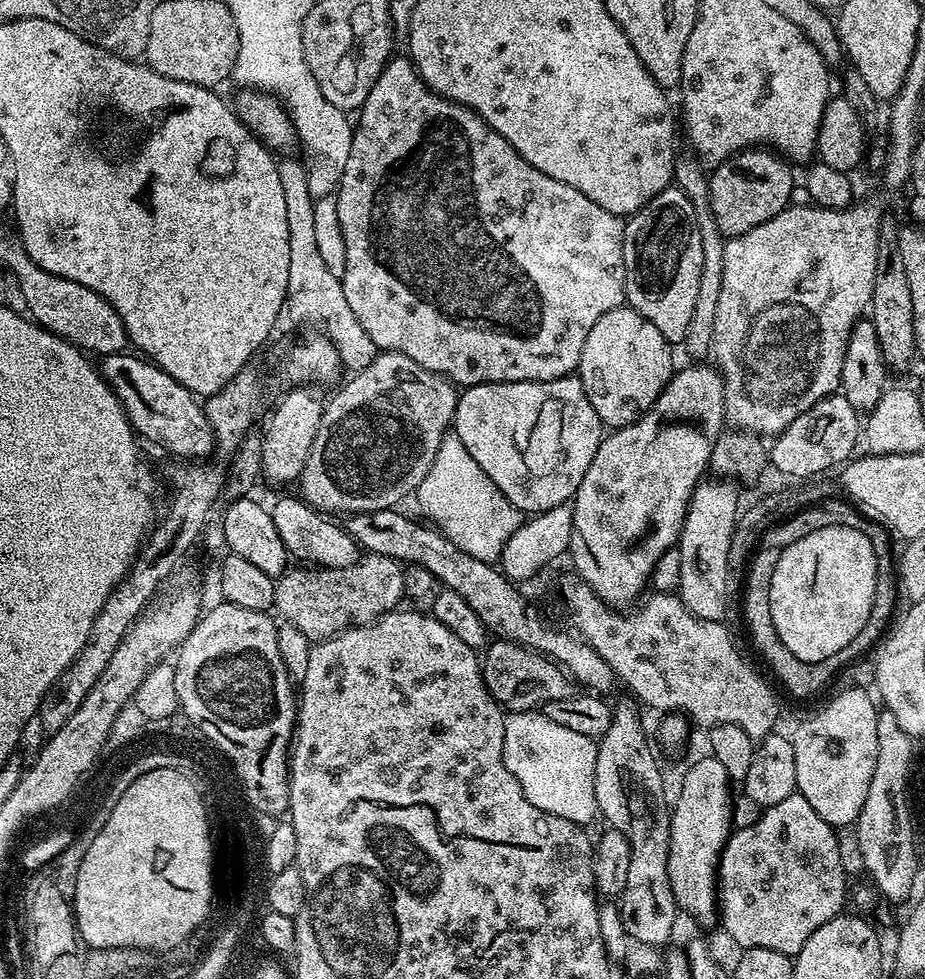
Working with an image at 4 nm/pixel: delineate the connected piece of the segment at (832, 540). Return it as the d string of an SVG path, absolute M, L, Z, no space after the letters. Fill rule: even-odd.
M845 524L822 526L822 530L814 530L806 538L801 538L798 542L794 542L792 546L786 546L785 549L779 551L777 566L774 568L773 577L770 578L770 611L774 620L774 627L779 637L782 638L783 645L795 657L802 658L802 662L822 662L826 658L833 657L834 654L838 653L838 650L843 650L854 638L858 638L862 626L866 626L866 622L870 618L875 589L876 555L874 554L874 546L870 546L870 538L866 538L866 534L862 534L862 530L854 530Z

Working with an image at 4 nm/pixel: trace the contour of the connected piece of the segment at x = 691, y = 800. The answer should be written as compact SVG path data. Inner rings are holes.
M704 754L684 774L678 796L673 801L670 815L670 844L668 846L668 873L670 890L674 890L677 909L688 916L693 916L702 927L708 928L718 920L718 861L720 852L731 836L733 795L730 794L732 781L726 774L722 762L711 754Z

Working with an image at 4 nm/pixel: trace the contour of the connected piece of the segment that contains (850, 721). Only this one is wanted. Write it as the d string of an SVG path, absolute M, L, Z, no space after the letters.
M848 688L838 693L821 712L802 721L796 728L796 736L791 737L796 792L804 796L817 814L837 830L843 830L847 824L848 827L855 825L870 790L870 778L874 778L874 762L878 762L880 712L873 693L869 692Z

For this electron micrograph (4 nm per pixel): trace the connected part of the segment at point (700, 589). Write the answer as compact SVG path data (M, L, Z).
M704 478L692 492L684 525L676 545L682 558L680 601L702 620L723 621L728 612L728 559L732 556L732 535L736 532L737 485L728 478Z

